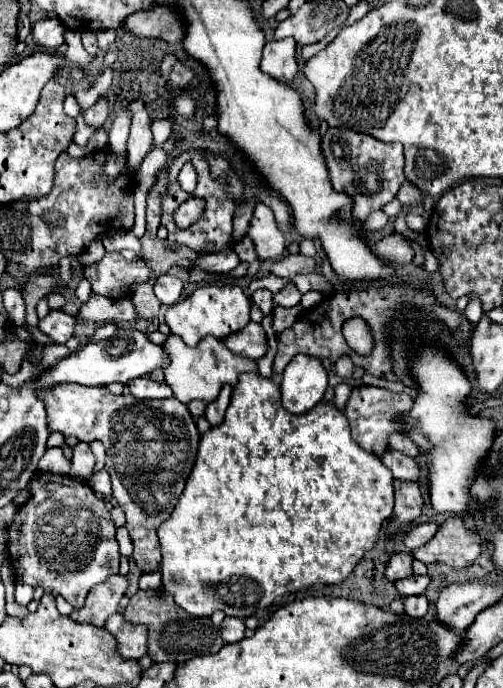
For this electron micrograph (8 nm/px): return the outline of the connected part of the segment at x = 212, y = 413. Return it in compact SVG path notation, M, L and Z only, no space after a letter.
M224 385L222 391L220 391L220 395L216 397L216 401L208 403L204 417L210 421L210 425L220 425L222 423L226 407L228 407L228 401L230 401L230 393L232 393L232 387Z

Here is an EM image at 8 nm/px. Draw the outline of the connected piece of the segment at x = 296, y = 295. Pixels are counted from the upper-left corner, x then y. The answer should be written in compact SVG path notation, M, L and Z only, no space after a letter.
M290 281L284 289L280 289L276 295L274 295L274 303L276 305L282 305L282 307L294 307L300 303L300 297L302 293L298 291L298 287Z

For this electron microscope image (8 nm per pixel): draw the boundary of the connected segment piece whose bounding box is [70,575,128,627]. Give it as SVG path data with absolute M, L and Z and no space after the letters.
M114 575L110 577L106 583L96 585L90 595L86 597L84 607L76 609L70 617L76 623L90 623L96 627L104 627L106 619L114 613L118 613L118 603L122 599L122 595L126 593L128 581L122 575Z

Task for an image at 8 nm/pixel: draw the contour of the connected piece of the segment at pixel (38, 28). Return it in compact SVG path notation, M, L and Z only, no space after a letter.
M44 19L34 23L32 27L32 39L46 49L56 49L64 43L64 31L66 27L62 25L60 19Z

